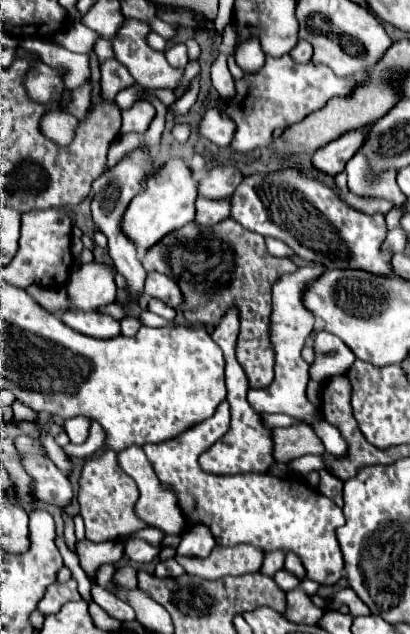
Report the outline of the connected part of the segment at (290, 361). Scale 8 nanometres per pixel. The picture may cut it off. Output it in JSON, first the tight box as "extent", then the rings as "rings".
{"extent":[248,266,346,456],"rings":[[[304,266],[292,274],[280,276],[278,282],[274,282],[274,286],[272,286],[274,306],[272,306],[272,314],[270,314],[270,342],[274,346],[274,358],[276,358],[274,374],[276,374],[276,378],[272,380],[272,384],[268,388],[248,390],[248,402],[260,414],[262,412],[282,412],[282,414],[288,414],[292,418],[298,418],[300,422],[312,426],[316,436],[322,438],[328,454],[344,456],[346,454],[346,442],[344,442],[342,434],[338,432],[336,426],[328,424],[324,418],[318,418],[318,408],[312,406],[312,402],[308,402],[308,398],[306,398],[308,364],[302,360],[300,350],[304,348],[306,338],[310,336],[310,332],[314,328],[314,316],[302,304],[302,290],[304,290],[306,282],[312,282],[318,276],[320,276],[320,270]]]}

